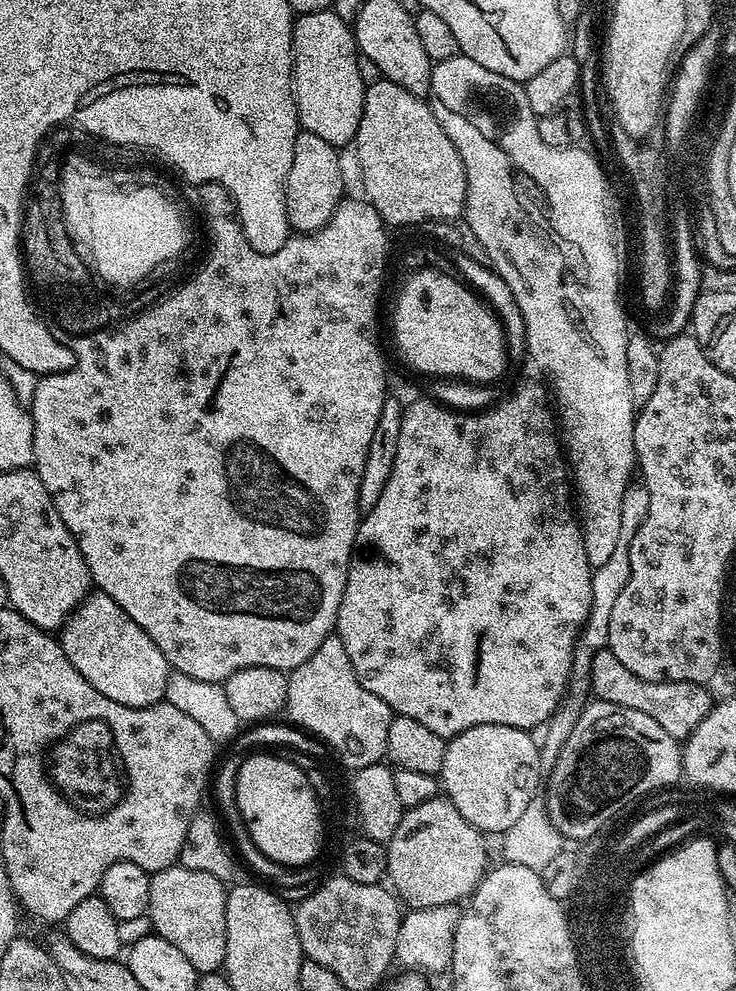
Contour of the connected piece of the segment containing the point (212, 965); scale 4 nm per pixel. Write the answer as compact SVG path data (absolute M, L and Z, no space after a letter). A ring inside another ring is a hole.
M173 866L161 872L151 873L150 898L147 915L152 916L155 935L166 938L194 966L197 973L219 972L226 958L226 891L225 881L214 878L214 874L202 874L202 870L186 870Z

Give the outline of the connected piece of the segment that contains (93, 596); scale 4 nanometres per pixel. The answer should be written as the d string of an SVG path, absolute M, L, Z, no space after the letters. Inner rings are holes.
M99 590L85 596L84 601L72 611L59 629L58 639L66 658L106 698L122 702L122 706L145 708L164 700L170 665L168 659L154 646L150 634L114 602L106 593Z

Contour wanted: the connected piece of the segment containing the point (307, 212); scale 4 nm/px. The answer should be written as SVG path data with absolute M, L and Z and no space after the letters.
M301 130L294 142L294 162L284 183L288 223L297 233L317 232L336 212L344 192L344 168L340 165L341 153L330 142L322 142L318 134Z

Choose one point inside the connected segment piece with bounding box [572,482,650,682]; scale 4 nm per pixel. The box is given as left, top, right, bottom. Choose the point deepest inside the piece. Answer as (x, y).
(608, 580)

